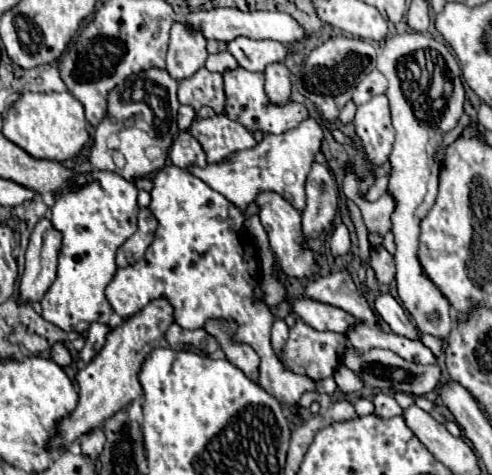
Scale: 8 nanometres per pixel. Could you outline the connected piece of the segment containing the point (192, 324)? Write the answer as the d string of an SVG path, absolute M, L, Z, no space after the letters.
M167 165L153 175L151 213L157 217L159 227L153 245L145 253L145 261L119 269L107 287L107 299L113 311L125 319L141 311L149 301L167 297L175 307L175 321L183 329L199 329L207 319L225 319L237 323L233 333L235 343L247 343L261 357L259 385L277 397L285 409L299 401L305 391L315 391L309 377L291 373L275 355L271 347L271 328L275 320L264 301L255 299L255 265L245 259L243 219L257 213L247 209L241 213L233 209L221 193L209 189L191 171Z

